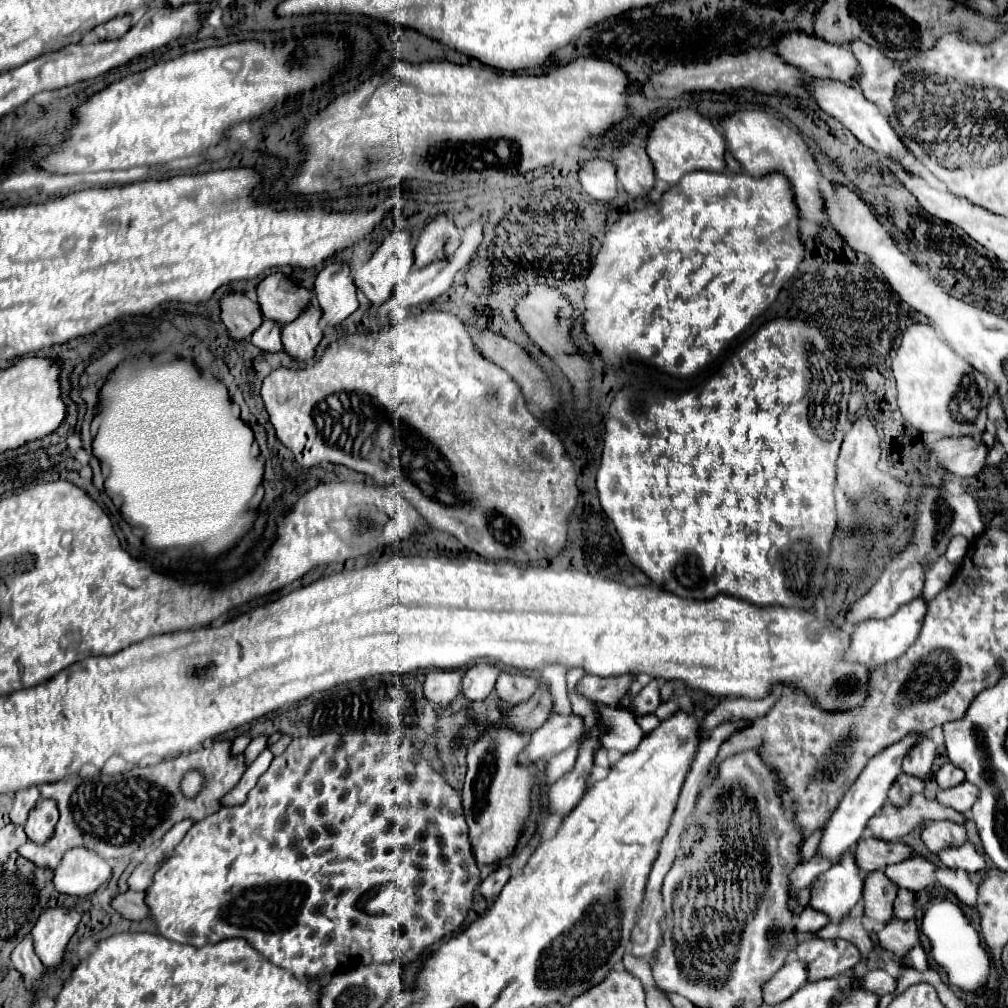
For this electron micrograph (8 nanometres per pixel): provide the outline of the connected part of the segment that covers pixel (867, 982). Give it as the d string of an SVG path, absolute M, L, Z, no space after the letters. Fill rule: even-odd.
M874 969L864 975L864 981L860 981L860 985L864 985L864 989L872 989L874 993L878 993L882 997L896 989L896 979L882 969Z

